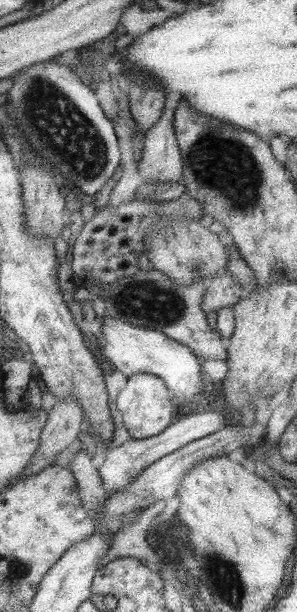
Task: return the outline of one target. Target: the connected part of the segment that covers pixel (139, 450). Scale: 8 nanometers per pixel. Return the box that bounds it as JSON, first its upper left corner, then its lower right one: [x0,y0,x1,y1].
[97,407,234,496]

